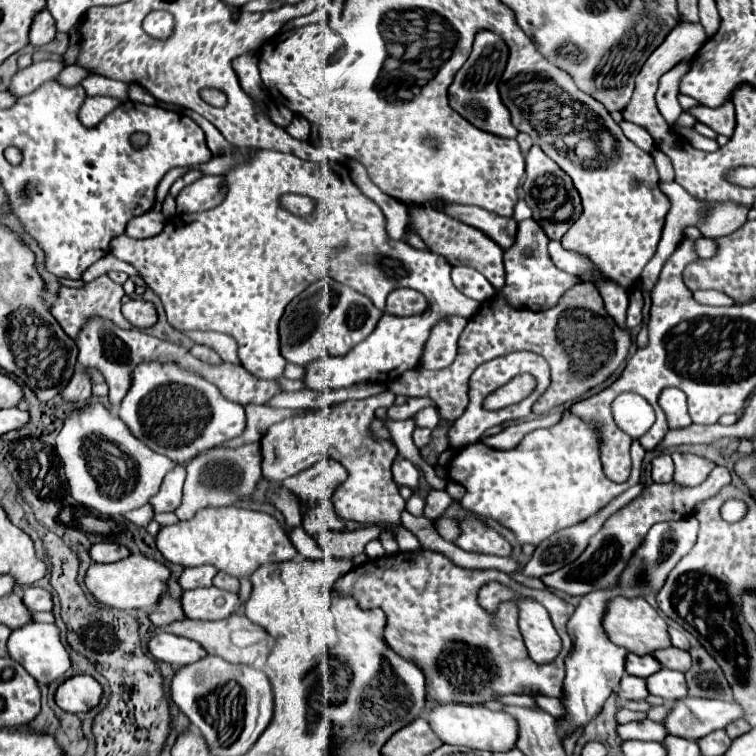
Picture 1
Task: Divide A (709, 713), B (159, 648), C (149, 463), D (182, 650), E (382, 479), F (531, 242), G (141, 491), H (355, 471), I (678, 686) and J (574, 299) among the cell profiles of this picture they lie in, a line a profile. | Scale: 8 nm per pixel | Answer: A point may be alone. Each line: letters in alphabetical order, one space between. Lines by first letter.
A
B D
C G
E H
F
I
J

